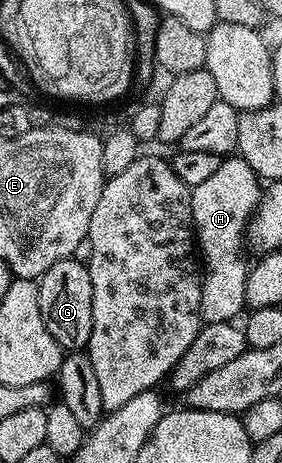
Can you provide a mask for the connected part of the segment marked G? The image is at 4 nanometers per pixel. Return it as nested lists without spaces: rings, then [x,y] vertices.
[[[72,258],[53,262],[53,266],[45,270],[37,283],[41,318],[45,318],[49,334],[53,334],[53,338],[57,338],[57,342],[65,350],[86,349],[89,334],[93,330],[93,282],[89,278],[87,265]]]

